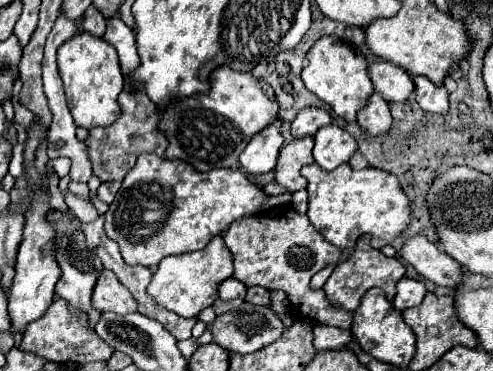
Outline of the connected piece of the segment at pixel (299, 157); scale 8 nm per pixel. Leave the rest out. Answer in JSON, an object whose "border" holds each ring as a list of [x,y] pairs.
{"border":[[[294,139],[292,143],[288,143],[286,147],[282,147],[280,155],[278,155],[278,163],[274,167],[276,173],[276,181],[290,193],[306,189],[306,179],[300,175],[300,169],[304,165],[314,163],[312,157],[312,147],[314,147],[314,139]]]}

